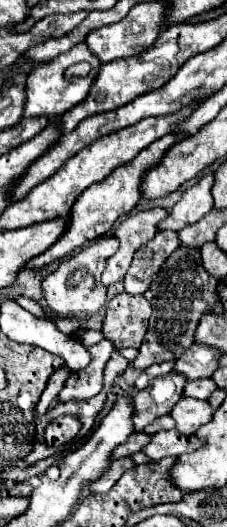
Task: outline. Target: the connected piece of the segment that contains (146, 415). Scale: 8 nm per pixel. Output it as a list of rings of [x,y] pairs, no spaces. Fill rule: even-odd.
[[[172,373],[172,379],[176,379],[176,393],[174,397],[168,401],[168,403],[154,403],[152,397],[150,397],[150,389],[142,389],[136,393],[134,397],[134,407],[136,407],[136,415],[134,415],[134,431],[144,431],[146,425],[150,425],[156,417],[162,417],[166,413],[170,413],[170,409],[178,403],[178,399],[182,397],[182,389],[184,389],[184,383],[186,383],[186,377],[178,375],[178,373]]]

